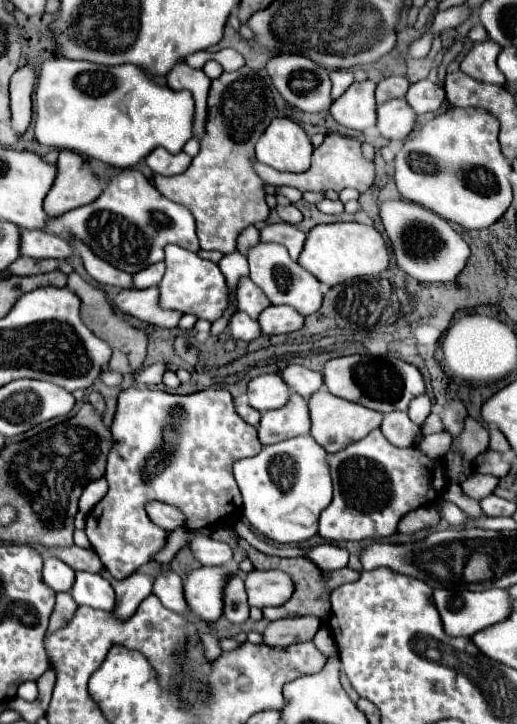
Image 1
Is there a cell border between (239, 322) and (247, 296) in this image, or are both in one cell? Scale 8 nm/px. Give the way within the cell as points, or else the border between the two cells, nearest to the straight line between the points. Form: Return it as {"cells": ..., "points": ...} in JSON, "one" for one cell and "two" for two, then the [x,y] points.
{"cells":"two","points":[[236,309],[243,311],[244,313],[247,313],[252,319],[257,320]]}

